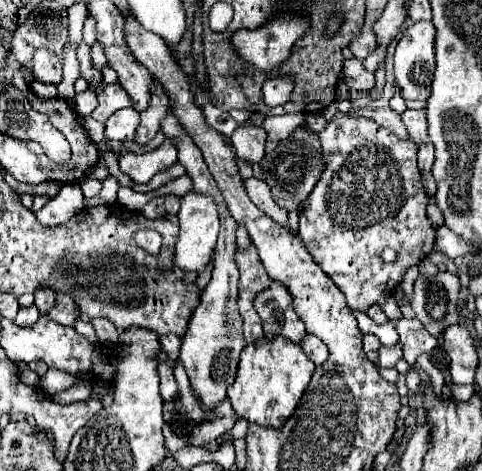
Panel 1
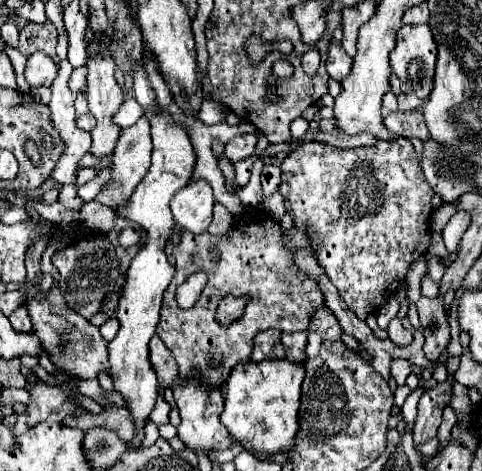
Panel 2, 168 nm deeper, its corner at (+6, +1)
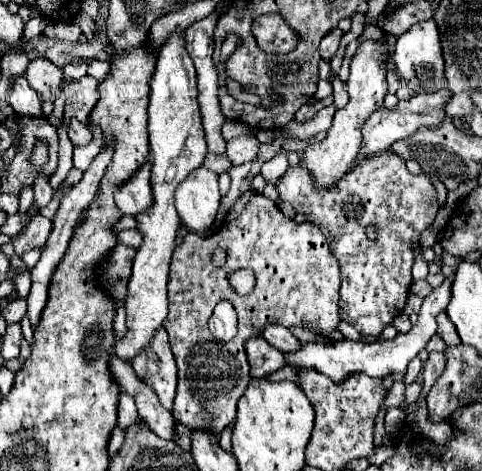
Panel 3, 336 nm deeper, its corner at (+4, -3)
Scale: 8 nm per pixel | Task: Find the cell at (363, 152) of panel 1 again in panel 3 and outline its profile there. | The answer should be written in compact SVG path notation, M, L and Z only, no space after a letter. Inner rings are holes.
M382 151L352 165L332 187L314 187L314 175L302 163L296 163L280 177L278 193L282 201L288 201L296 213L302 213L308 223L326 235L342 275L342 321L354 325L366 337L380 337L378 333L404 309L418 237L440 209L430 177L412 175L400 155ZM368 225L376 227L376 239L366 237Z

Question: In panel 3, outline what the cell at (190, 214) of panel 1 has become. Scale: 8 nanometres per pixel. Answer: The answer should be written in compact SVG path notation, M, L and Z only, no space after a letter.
M198 167L178 185L174 199L178 215L188 229L196 233L210 229L220 205L218 175L206 167Z

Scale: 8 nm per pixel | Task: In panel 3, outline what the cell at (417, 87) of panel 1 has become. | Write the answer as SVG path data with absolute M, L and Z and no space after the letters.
M422 21L418 25L412 25L406 33L402 33L396 39L394 45L394 65L398 73L406 79L408 87L416 93L436 93L446 87L444 79L444 59L442 59L442 49L440 49L440 35L436 29L436 23Z

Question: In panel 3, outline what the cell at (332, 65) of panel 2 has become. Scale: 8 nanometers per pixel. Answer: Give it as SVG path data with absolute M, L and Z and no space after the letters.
M336 27L336 29L332 29L324 39L322 39L322 43L320 43L320 57L324 59L324 61L332 61L332 57L336 55L336 51L338 51L338 47L340 47L340 37L342 37L342 31Z

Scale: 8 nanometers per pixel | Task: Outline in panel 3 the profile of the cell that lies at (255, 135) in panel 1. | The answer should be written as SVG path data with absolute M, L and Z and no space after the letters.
M244 133L226 143L226 157L232 161L232 165L242 165L256 157L258 145L260 143L252 133Z

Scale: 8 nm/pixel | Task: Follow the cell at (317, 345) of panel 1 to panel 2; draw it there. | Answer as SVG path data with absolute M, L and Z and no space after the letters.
M306 331L298 333L282 333L282 345L286 349L286 359L292 363L304 361L304 349L306 349Z

